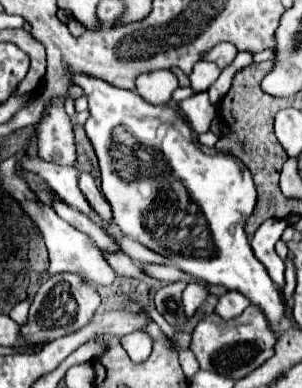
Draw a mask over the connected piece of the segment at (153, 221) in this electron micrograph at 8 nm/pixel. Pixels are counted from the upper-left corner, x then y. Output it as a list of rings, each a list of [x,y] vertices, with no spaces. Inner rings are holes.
[[[74,76],[74,84],[84,88],[84,96],[90,104],[90,118],[84,128],[98,156],[102,192],[112,206],[114,224],[118,224],[126,236],[166,256],[170,264],[178,266],[180,270],[210,284],[222,284],[244,294],[250,304],[262,308],[272,332],[278,336],[284,328],[282,322],[286,320],[286,304],[282,294],[278,296],[280,290],[270,280],[262,262],[256,260],[244,232],[244,224],[256,206],[256,186],[250,170],[231,154],[217,152],[216,149],[212,149],[212,152],[202,150],[192,128],[186,124],[180,112],[170,106],[148,104],[142,100],[142,96],[138,96],[138,92],[114,88],[112,84],[92,76]],[[120,128],[130,136],[120,136]]]

